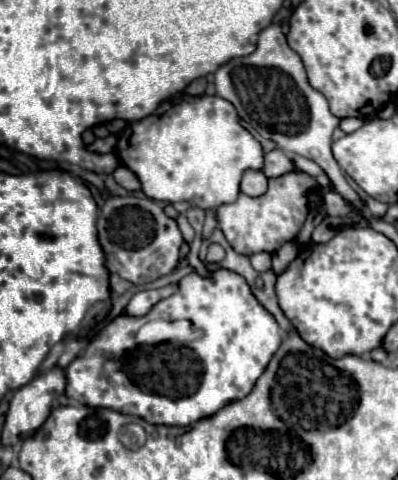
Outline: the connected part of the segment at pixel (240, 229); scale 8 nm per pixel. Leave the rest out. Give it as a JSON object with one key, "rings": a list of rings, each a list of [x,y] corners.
{"rings":[[[290,172],[280,178],[268,180],[268,192],[260,198],[250,198],[246,194],[240,194],[234,204],[220,206],[216,210],[218,226],[222,228],[224,236],[228,238],[230,246],[240,254],[254,254],[254,252],[274,252],[284,242],[296,238],[300,232],[306,216],[308,216],[308,202],[306,192],[310,188],[320,188],[312,176],[304,172]]]}

